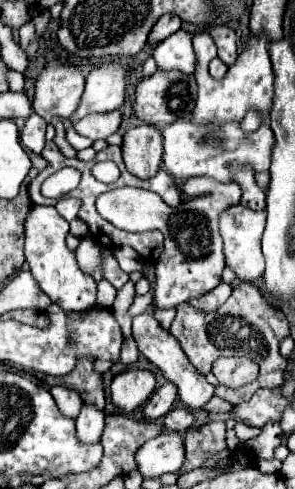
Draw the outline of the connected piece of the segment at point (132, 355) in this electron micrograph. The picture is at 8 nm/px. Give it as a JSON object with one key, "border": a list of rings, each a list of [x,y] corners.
{"border":[[[126,340],[122,344],[122,350],[120,350],[120,362],[122,364],[136,364],[138,360],[138,348],[136,348],[136,342],[134,340]]]}

